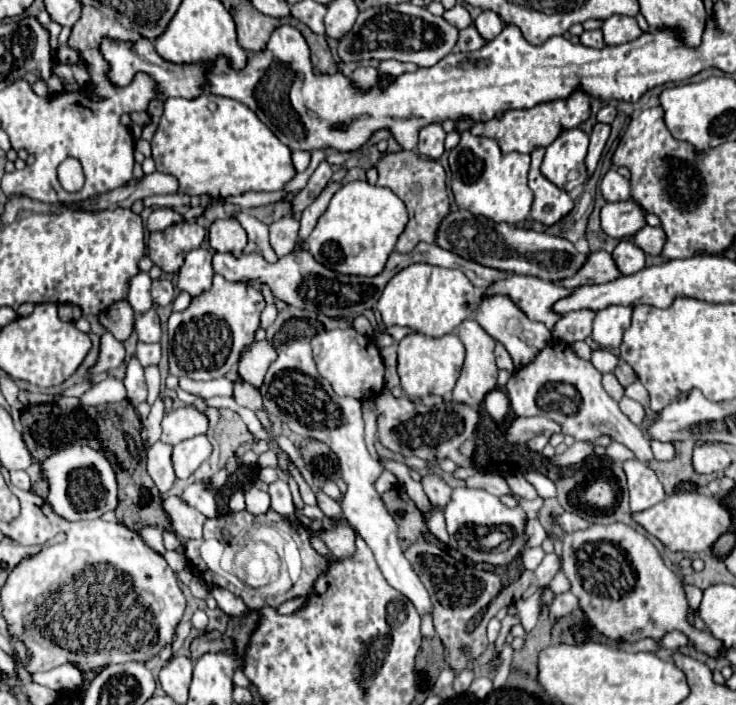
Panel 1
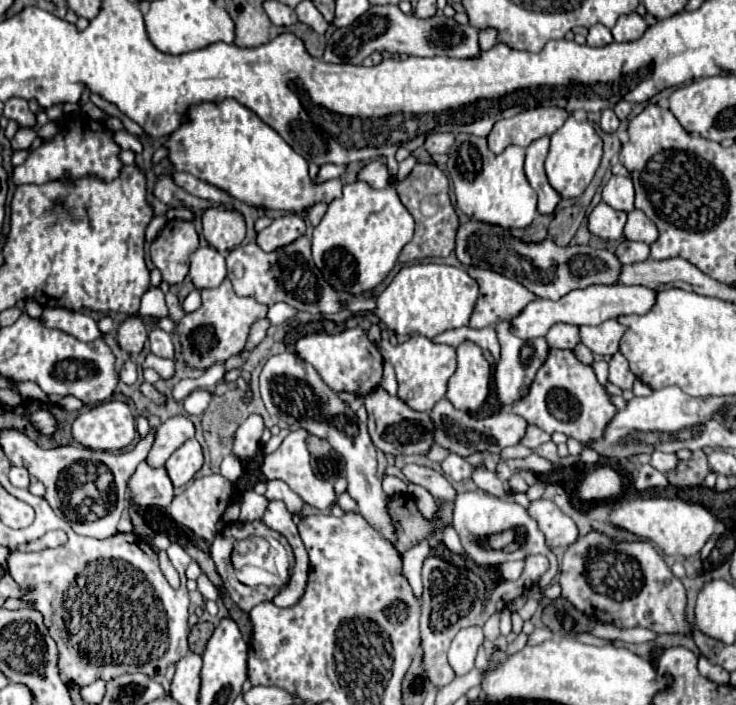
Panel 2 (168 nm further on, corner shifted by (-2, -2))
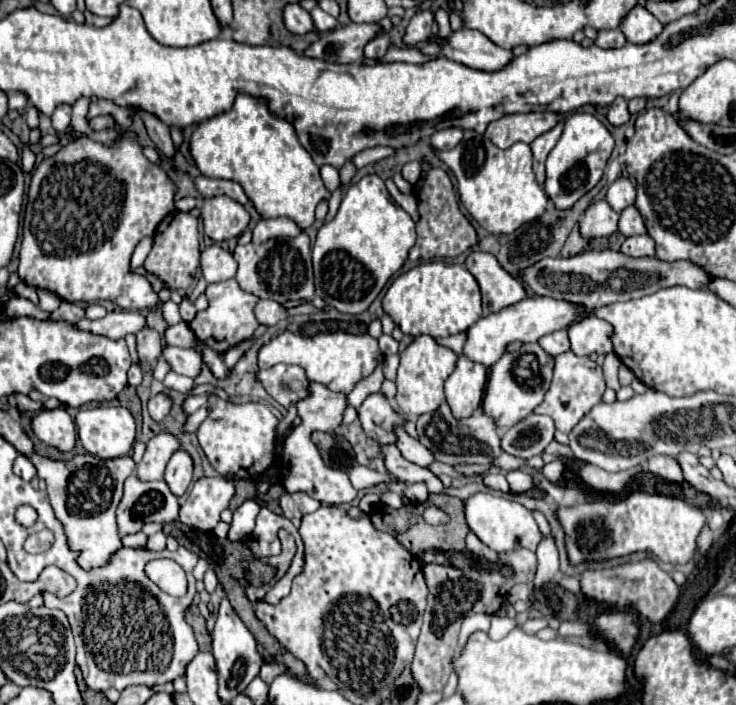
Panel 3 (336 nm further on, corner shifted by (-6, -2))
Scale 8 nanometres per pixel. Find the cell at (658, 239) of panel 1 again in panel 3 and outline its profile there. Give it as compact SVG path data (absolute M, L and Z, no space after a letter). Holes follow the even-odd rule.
M627 206L621 212L621 220L619 220L619 230L623 236L635 236L635 234L647 234L643 216L639 214L639 210L635 206Z

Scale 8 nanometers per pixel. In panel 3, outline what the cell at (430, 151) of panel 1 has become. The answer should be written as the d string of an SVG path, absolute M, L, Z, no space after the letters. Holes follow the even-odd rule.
M455 128L439 130L431 136L431 146L437 148L437 150L451 150L461 142L461 138L463 138L461 130L455 130Z

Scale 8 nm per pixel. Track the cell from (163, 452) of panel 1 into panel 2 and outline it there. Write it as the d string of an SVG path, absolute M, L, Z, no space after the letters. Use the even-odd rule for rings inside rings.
M141 462L133 476L127 482L129 498L147 508L147 506L159 506L167 508L173 500L173 484L165 472L165 468L151 468L147 462Z

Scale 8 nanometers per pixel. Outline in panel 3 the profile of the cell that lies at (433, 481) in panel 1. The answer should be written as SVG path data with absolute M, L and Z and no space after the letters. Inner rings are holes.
M381 446L383 450L383 456L385 456L385 466L387 470L397 478L397 480L403 480L407 484L413 484L413 482L423 482L429 492L433 494L439 494L439 492L445 492L445 486L443 482L429 470L429 468L421 468L421 466L415 466L411 462L407 462L401 454L399 454L399 448L397 446Z

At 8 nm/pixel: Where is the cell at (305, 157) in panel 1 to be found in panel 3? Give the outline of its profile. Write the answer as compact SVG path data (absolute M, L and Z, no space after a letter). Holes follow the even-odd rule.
M323 166L323 168L321 168L321 178L323 178L327 190L333 192L335 188L339 188L339 170L337 170L337 168L333 168L333 166Z

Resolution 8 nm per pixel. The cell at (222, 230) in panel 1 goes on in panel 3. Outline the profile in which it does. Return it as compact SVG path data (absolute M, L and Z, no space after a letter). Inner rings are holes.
M227 196L199 198L199 210L205 234L215 242L237 238L249 226L249 212Z

